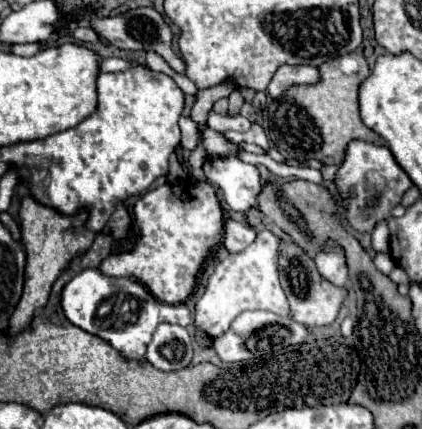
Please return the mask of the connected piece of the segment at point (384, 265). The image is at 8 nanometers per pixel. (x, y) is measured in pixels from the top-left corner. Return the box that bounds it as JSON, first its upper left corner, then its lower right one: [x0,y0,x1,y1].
[373,252,395,274]

